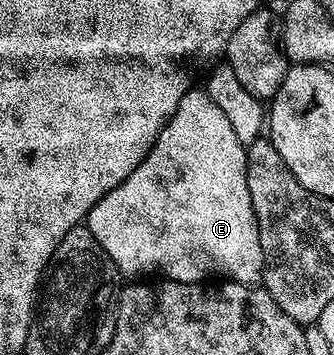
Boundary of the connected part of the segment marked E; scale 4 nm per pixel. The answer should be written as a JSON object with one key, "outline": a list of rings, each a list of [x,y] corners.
{"outline":[[[193,87],[182,95],[182,103],[178,103],[178,111],[166,123],[166,127],[158,135],[154,147],[142,159],[142,163],[125,181],[114,191],[110,191],[88,212],[86,224],[88,230],[102,243],[102,251],[114,259],[114,263],[119,267],[121,274],[128,279],[136,279],[139,273],[156,273],[160,272],[161,278],[169,281],[190,281],[193,283],[204,283],[209,279],[227,279],[237,281],[243,285],[256,285],[261,280],[264,272],[264,252],[262,243],[258,239],[258,223],[256,222],[256,212],[250,203],[250,187],[246,183],[246,171],[248,170],[248,151],[245,145],[240,142],[238,135],[234,135],[234,127],[230,127],[226,114],[210,99],[210,95],[203,88]]]}

